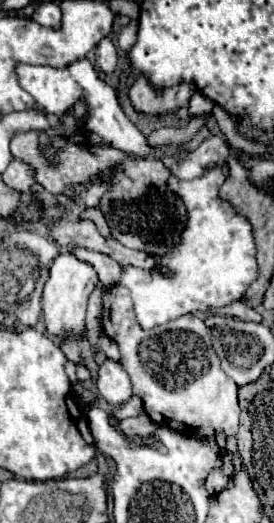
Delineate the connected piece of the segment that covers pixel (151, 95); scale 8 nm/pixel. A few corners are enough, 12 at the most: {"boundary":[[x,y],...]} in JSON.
{"boundary":[[144,76],[128,90],[136,112],[170,114],[188,104],[192,84],[156,92]]}

